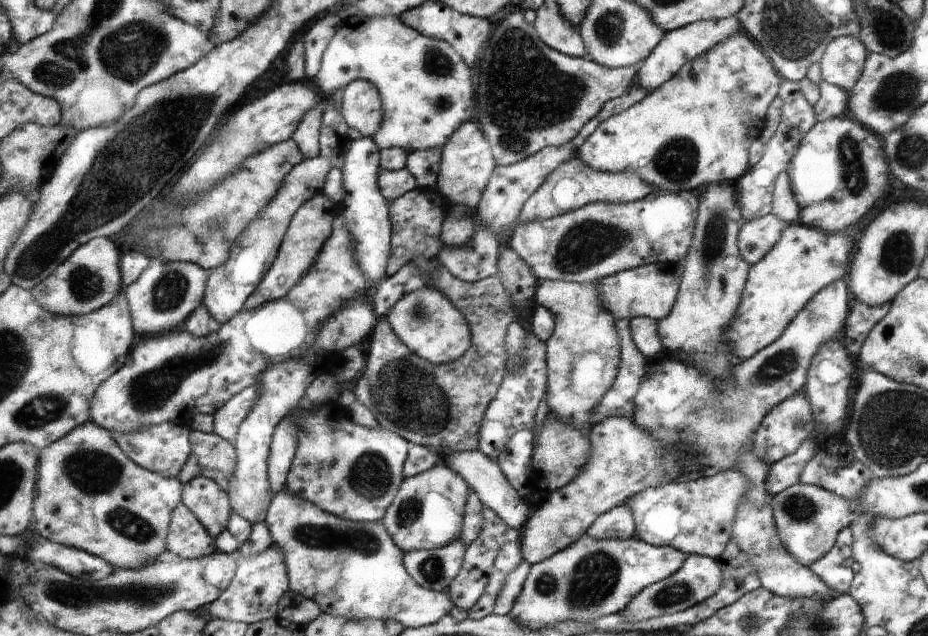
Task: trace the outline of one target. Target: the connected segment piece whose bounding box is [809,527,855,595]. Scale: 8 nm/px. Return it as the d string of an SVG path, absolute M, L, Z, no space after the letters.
M846 527L837 535L837 543L821 560L811 565L810 571L816 574L837 595L848 594L850 582L854 578L850 548L852 544L852 532Z

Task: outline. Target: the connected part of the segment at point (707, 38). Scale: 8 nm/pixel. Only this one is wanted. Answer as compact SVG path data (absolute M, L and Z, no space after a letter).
M734 16L718 20L697 21L681 29L669 31L665 34L665 38L660 45L653 50L653 53L639 64L638 85L644 90L650 91L660 88L664 82L677 75L678 70L686 62L690 62L690 60L694 60L694 58L701 56L704 52L708 52L712 46L716 46L718 42L734 36L736 32L741 32L741 26L740 20L738 20L737 16Z

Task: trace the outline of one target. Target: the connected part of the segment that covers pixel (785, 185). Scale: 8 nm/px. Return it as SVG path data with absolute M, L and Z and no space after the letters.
M787 170L780 172L774 180L771 213L788 224L792 224L800 218L800 206L794 197Z

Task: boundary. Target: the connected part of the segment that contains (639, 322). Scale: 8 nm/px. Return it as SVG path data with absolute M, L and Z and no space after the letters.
M646 316L630 319L632 339L640 353L646 358L653 358L660 354L663 345L658 335L658 322Z

